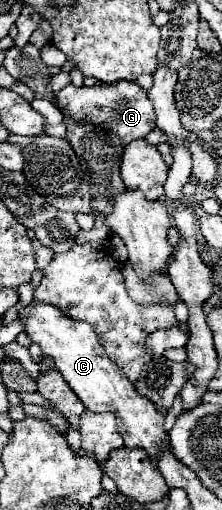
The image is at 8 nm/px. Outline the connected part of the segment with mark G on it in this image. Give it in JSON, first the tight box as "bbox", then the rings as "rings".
{"bbox":[57,83,155,145],"rings":[[[115,83],[115,85],[97,85],[97,87],[75,87],[67,85],[57,95],[57,105],[67,111],[75,121],[91,121],[101,125],[113,133],[117,133],[123,145],[143,139],[147,133],[155,129],[155,115],[151,101],[147,99],[145,91],[137,83]]]}

